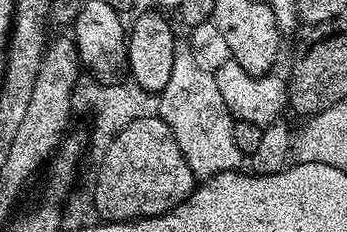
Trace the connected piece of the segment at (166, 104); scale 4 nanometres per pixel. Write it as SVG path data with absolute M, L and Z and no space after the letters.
M184 43L177 44L174 55L174 72L170 83L158 94L160 109L158 115L170 127L182 155L190 165L190 171L198 179L213 177L219 173L239 170L242 154L234 144L234 118L218 91L216 74L211 68L203 69L192 49Z

